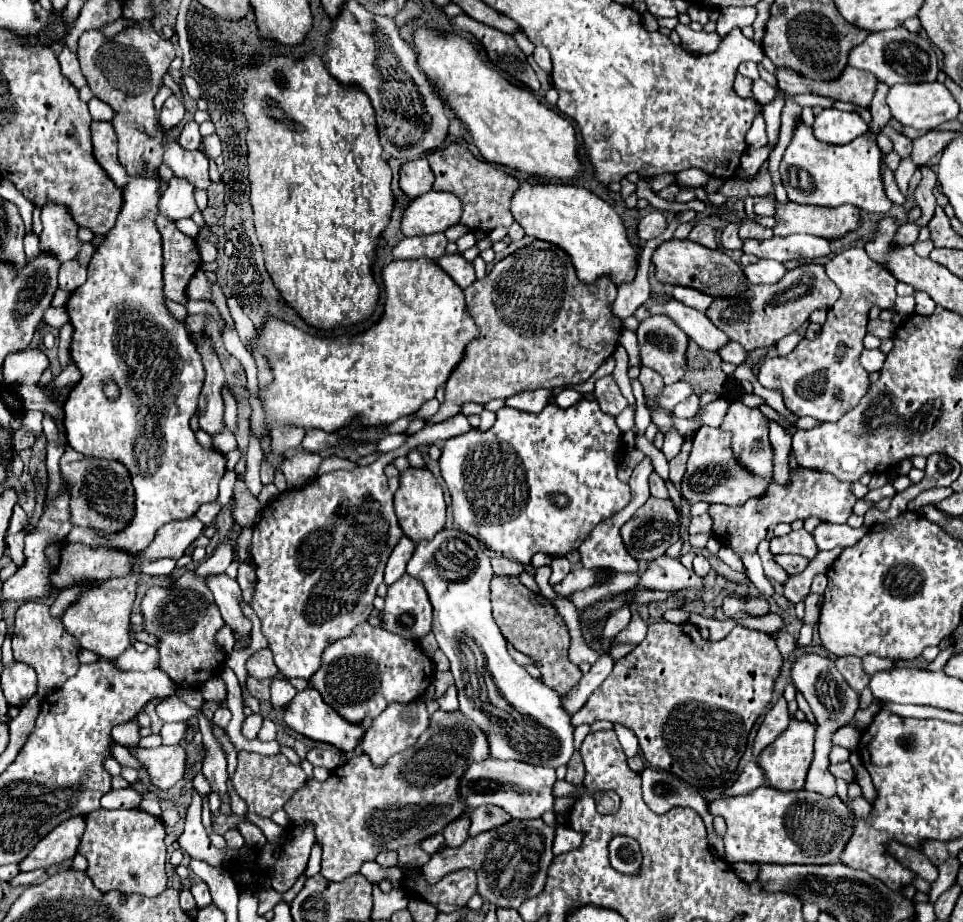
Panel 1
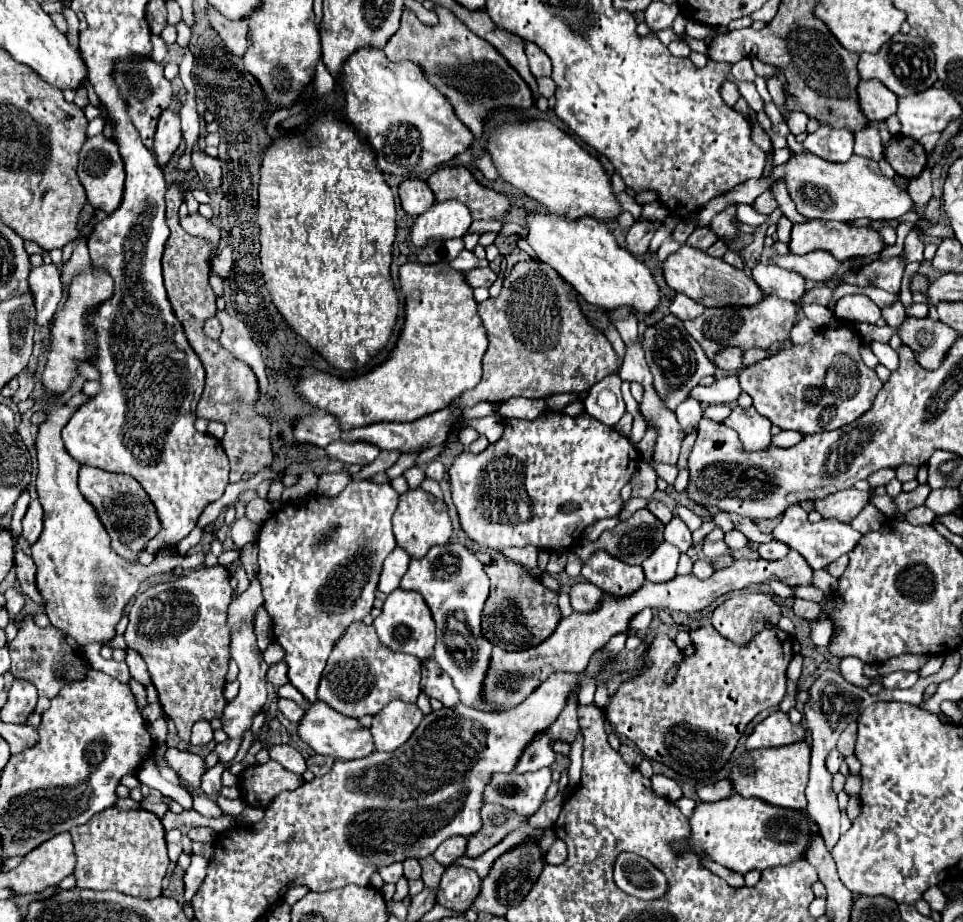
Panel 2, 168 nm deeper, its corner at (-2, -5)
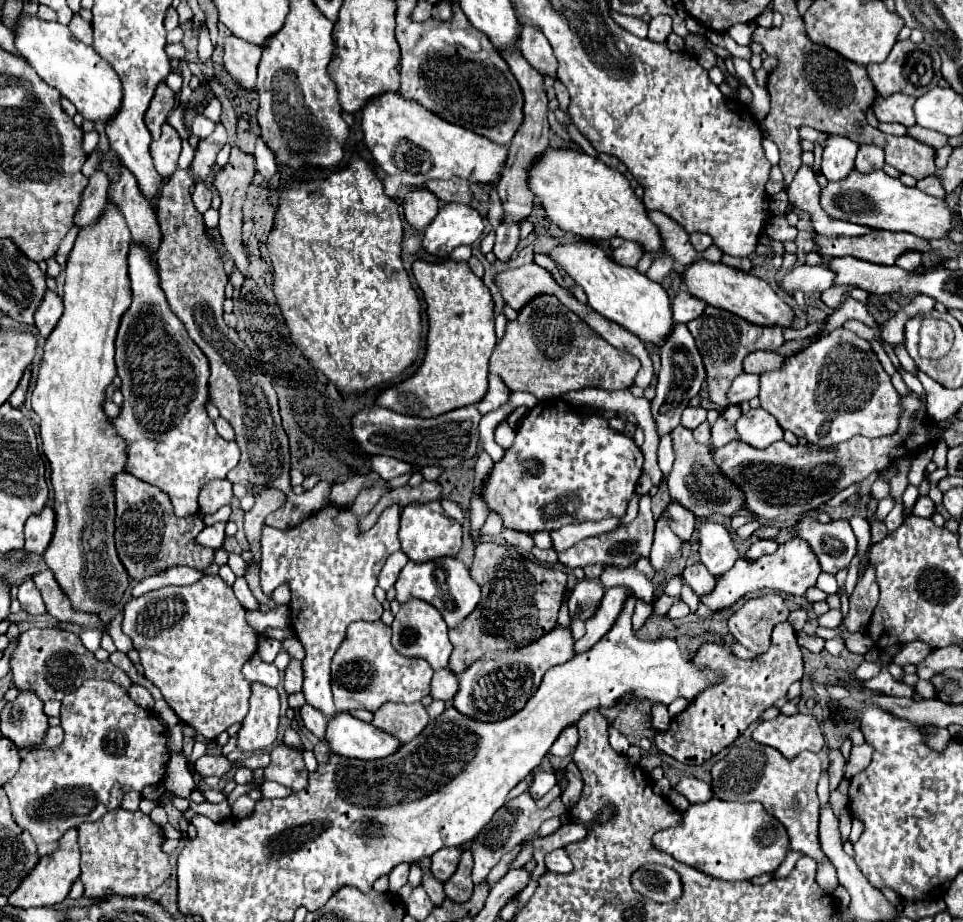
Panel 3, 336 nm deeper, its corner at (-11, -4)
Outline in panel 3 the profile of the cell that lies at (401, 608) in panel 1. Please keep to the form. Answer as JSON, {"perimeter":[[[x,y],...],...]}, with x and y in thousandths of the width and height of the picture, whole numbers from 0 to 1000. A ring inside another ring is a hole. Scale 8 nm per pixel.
{"perimeter":[[[427,651],[416,655],[416,662],[410,666],[410,675],[406,679],[408,683],[408,701],[418,711],[433,711],[445,718],[450,727],[458,727],[464,722],[468,711],[468,696],[464,690],[464,677],[458,670],[458,664],[450,657],[445,657],[439,651]]]}

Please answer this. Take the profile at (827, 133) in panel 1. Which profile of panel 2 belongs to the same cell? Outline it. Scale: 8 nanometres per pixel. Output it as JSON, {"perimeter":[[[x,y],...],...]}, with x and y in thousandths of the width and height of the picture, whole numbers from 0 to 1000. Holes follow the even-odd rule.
{"perimeter":[[[852,136],[849,142],[837,149],[833,159],[860,175],[881,175],[887,162],[887,144],[881,140]]]}

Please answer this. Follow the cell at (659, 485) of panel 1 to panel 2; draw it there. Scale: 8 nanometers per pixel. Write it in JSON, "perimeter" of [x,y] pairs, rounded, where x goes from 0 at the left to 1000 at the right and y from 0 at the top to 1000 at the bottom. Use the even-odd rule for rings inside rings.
{"perimeter":[[[675,541],[671,550],[673,550],[687,567],[694,567],[694,565],[698,563],[698,554],[696,554],[690,546],[685,546],[685,543],[681,543],[681,541]]]}

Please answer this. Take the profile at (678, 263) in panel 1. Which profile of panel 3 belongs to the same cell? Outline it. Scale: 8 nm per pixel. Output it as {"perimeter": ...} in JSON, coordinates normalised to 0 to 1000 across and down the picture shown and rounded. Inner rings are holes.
{"perimeter":[[[726,280],[722,286],[713,289],[713,293],[709,295],[709,306],[713,308],[713,312],[720,321],[732,325],[738,332],[765,341],[767,345],[774,345],[776,349],[782,349],[784,354],[819,356],[823,351],[823,345],[826,345],[823,334],[819,330],[815,330],[794,304],[790,304],[778,295],[757,291],[751,284],[740,286],[736,282]]]}

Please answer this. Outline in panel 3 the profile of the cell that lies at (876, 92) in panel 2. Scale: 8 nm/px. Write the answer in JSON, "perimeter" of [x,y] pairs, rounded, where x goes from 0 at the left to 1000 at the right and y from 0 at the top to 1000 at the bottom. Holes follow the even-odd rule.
{"perimeter":[[[927,102],[923,106],[911,104],[909,126],[913,132],[934,132],[944,139],[950,134],[948,113],[950,113],[950,106],[942,102]]]}

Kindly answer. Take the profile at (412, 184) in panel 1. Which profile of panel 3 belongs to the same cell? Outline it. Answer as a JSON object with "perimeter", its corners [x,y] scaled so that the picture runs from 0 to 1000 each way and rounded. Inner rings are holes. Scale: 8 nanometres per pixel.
{"perimeter":[[[441,204],[423,208],[418,217],[421,239],[431,249],[441,249],[441,245],[445,245],[445,241],[454,234],[454,228],[456,228],[456,217]]]}

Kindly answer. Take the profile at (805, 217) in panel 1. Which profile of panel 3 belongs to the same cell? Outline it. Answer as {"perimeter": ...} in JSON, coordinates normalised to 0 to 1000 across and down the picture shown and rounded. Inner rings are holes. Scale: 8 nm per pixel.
{"perimeter":[[[902,252],[898,256],[871,256],[871,258],[859,258],[859,256],[848,256],[848,265],[857,278],[863,280],[875,280],[875,278],[886,278],[898,284],[907,286],[917,286],[917,289],[927,289],[929,282],[944,273],[952,271],[956,275],[967,273],[967,265],[958,258],[952,258],[948,254],[938,254],[938,252]]]}

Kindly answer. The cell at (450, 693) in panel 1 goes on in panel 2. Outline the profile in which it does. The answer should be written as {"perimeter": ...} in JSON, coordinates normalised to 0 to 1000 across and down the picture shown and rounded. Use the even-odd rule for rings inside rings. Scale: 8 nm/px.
{"perimeter":[[[451,715],[440,717],[438,721],[438,749],[444,756],[451,756],[455,760],[459,760],[461,767],[471,767],[478,758],[476,752],[471,749],[469,736],[455,723],[455,719]]]}

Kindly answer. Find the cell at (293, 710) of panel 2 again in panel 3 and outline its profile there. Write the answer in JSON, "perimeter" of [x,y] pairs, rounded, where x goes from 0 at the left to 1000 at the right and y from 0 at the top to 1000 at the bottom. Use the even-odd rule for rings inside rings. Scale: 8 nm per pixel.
{"perimeter":[[[317,764],[313,768],[313,779],[315,779],[315,785],[321,794],[325,794],[331,803],[337,803],[337,792],[340,792],[340,779],[325,766]]]}

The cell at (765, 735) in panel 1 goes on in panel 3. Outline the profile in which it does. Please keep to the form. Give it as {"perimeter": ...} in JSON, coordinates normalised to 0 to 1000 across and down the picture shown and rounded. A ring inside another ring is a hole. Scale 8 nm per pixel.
{"perimeter":[[[840,774],[807,777],[805,781],[788,783],[782,792],[782,803],[809,813],[817,824],[823,824],[834,813],[850,816],[857,807],[846,777]]]}

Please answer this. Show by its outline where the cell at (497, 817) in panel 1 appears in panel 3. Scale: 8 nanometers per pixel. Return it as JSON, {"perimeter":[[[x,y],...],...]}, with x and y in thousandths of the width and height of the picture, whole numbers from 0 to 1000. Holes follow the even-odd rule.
{"perimeter":[[[545,857],[541,863],[537,863],[535,868],[531,868],[526,874],[520,874],[516,879],[516,883],[510,887],[508,896],[504,896],[504,900],[499,900],[499,905],[491,911],[489,915],[489,924],[491,924],[491,931],[493,931],[493,939],[491,939],[491,959],[499,959],[506,954],[510,941],[518,935],[518,931],[529,924],[535,915],[543,913],[547,905],[551,902],[558,902],[560,896],[570,889],[570,887],[576,887],[576,885],[583,885],[587,883],[587,874],[583,870],[583,866],[576,866],[566,879],[560,879],[549,861],[549,857]]]}

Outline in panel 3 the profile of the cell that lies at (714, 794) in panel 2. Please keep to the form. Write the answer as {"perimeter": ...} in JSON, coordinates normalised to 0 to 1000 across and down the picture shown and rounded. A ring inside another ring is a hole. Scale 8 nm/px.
{"perimeter":[[[707,844],[705,850],[701,852],[701,857],[711,863],[715,868],[715,872],[724,872],[724,870],[734,870],[740,866],[738,852],[724,846],[724,844]]]}

